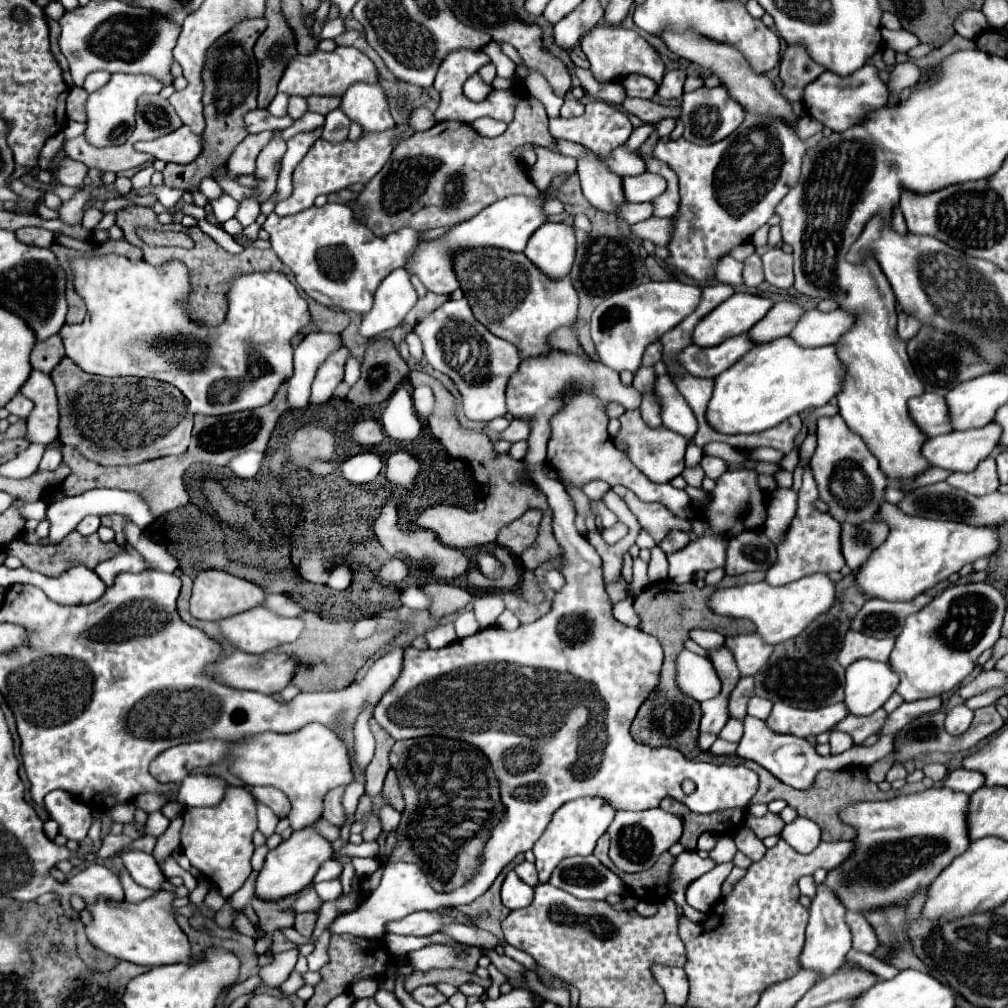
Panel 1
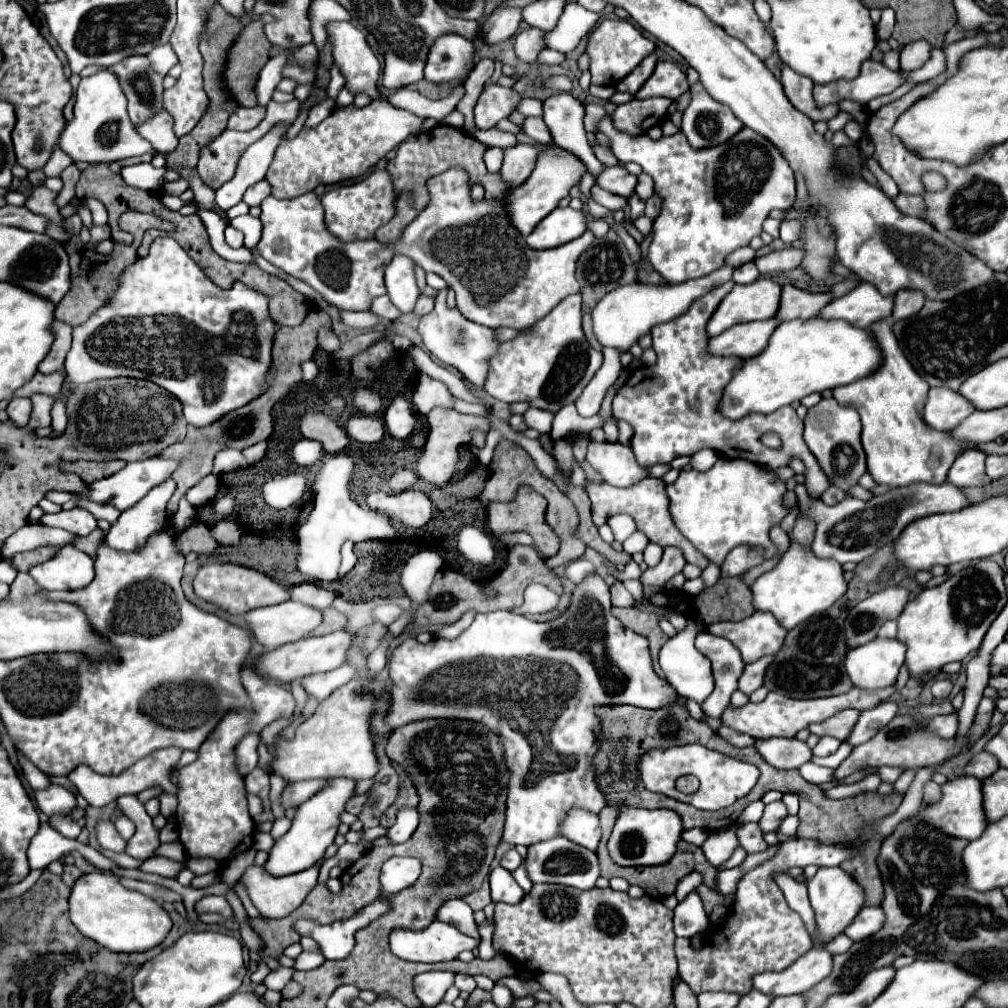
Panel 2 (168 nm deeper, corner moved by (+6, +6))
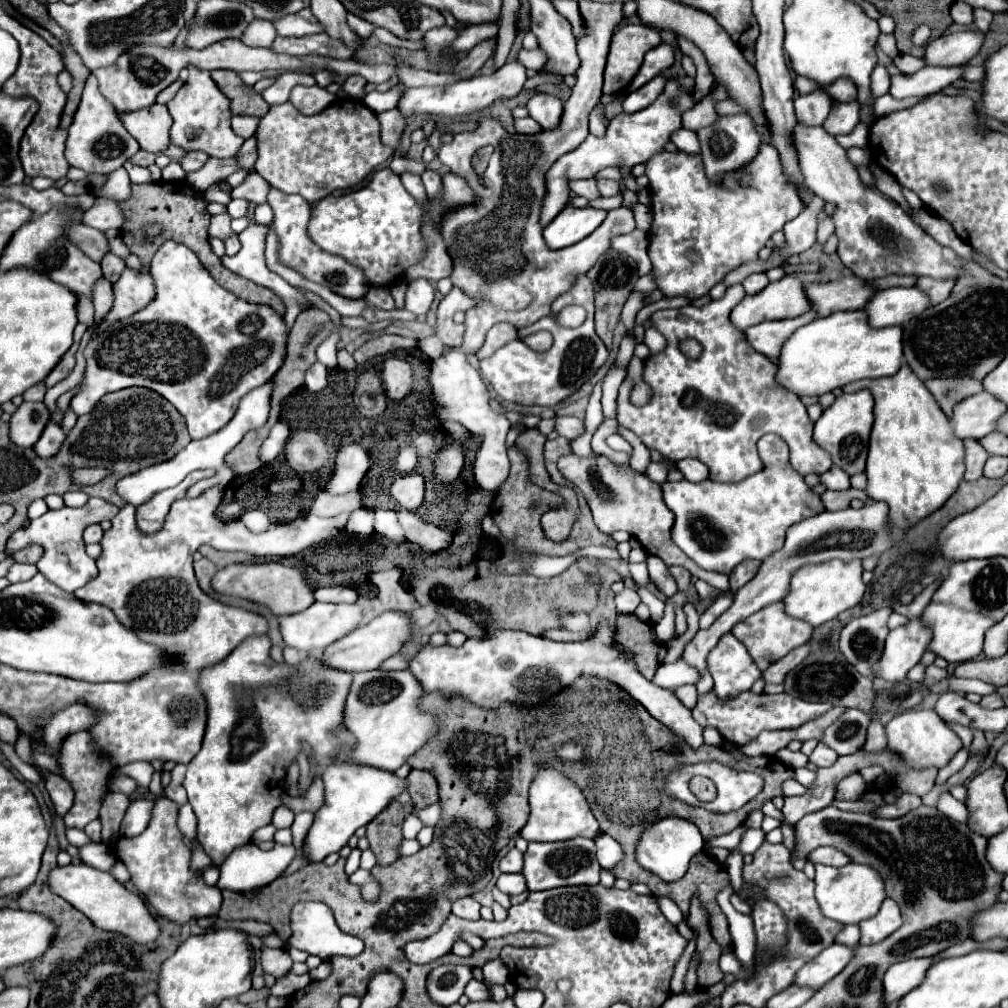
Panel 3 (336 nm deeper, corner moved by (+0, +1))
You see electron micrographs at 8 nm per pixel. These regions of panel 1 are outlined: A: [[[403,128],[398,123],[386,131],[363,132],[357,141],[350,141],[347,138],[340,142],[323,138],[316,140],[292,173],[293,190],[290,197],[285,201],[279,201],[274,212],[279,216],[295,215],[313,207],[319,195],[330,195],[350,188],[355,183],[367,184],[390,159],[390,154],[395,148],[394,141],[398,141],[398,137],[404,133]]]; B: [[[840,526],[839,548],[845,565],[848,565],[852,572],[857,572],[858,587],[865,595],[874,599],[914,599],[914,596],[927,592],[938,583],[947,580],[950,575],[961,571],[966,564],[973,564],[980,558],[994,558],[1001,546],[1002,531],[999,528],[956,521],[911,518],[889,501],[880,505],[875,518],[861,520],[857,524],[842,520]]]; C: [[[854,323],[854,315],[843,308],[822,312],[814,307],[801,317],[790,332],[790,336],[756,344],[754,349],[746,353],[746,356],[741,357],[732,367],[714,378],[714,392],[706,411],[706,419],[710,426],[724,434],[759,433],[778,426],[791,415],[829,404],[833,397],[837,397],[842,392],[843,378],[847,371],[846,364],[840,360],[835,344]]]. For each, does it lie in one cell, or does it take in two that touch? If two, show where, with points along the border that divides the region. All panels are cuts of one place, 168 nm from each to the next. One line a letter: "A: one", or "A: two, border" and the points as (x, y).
A: one
B: two, border (877, 516), (879, 515), (887, 522), (889, 526), (888, 536), (857, 572)
C: two, border (788, 336), (791, 336), (803, 346), (813, 347), (834, 344)

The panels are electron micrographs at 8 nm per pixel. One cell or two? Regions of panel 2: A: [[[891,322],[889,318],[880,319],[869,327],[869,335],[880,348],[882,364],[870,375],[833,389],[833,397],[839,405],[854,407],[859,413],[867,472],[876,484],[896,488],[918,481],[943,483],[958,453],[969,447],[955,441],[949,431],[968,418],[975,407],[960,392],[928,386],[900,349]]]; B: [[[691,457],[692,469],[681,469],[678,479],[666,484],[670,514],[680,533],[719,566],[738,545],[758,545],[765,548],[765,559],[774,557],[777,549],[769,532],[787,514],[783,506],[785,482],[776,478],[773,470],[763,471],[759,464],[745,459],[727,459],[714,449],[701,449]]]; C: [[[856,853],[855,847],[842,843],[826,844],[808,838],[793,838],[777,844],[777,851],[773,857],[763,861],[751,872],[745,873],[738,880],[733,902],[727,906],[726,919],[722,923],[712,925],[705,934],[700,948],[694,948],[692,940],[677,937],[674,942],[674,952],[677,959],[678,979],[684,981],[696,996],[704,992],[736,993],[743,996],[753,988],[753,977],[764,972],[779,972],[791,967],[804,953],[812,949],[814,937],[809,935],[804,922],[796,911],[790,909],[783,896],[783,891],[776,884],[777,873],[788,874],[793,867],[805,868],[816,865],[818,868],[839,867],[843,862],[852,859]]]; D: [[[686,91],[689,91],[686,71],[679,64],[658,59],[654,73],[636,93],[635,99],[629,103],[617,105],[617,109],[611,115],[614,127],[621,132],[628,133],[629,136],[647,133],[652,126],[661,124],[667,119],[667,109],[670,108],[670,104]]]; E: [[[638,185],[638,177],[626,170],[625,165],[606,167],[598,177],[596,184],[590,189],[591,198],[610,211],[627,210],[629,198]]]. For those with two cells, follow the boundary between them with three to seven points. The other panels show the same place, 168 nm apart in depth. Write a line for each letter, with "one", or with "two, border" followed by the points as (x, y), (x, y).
A: two, border (930, 387), (927, 390), (923, 404), (922, 418), (934, 428), (948, 432)
B: two, border (719, 456), (706, 470), (700, 471), (692, 468)
C: one
D: two, border (635, 99), (665, 96), (672, 100)
E: two, border (596, 184), (609, 192), (628, 198)

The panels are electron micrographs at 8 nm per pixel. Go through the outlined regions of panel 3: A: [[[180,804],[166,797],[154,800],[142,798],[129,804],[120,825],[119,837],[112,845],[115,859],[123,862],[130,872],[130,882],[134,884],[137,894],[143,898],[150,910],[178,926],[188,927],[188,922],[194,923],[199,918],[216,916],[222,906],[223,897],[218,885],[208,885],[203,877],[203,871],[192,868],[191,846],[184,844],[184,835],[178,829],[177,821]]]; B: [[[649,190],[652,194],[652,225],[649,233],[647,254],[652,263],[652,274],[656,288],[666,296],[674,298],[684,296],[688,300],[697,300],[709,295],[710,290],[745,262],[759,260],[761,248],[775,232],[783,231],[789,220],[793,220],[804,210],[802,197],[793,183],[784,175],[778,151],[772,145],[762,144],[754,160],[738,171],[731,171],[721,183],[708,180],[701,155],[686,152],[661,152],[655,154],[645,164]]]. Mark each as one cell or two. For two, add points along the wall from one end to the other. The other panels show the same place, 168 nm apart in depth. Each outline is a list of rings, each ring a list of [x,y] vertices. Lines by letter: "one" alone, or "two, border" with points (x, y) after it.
A: two, border (155, 801), (149, 821), (139, 834), (133, 836), (119, 835)
B: one

